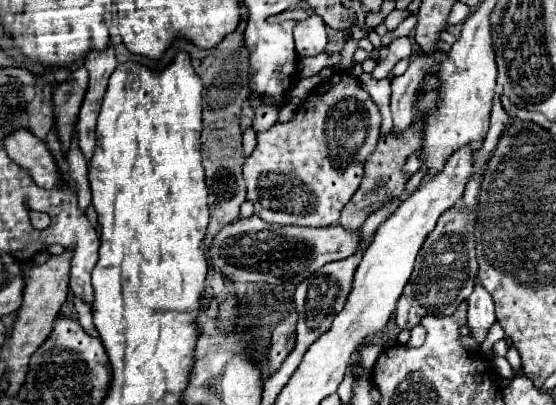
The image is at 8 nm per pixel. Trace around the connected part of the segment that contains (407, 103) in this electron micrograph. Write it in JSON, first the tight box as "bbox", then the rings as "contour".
{"bbox":[391,51,443,131],"contour":[[[437,51],[433,55],[417,55],[409,69],[391,81],[391,113],[393,113],[393,131],[403,131],[413,121],[413,103],[417,87],[423,81],[425,69],[431,67],[435,61],[443,59],[443,51]]]}

